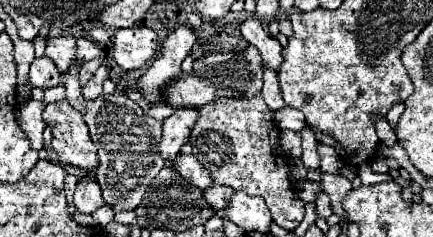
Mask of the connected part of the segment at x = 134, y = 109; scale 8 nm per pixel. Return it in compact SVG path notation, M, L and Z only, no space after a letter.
M72 64L62 76L62 84L66 88L66 100L84 116L84 122L90 128L90 138L98 148L100 164L96 168L96 180L102 188L102 198L114 212L136 210L152 178L164 168L164 160L160 158L158 150L162 122L146 116L144 110L126 94L102 94L92 102L84 100L78 77L79 70Z

